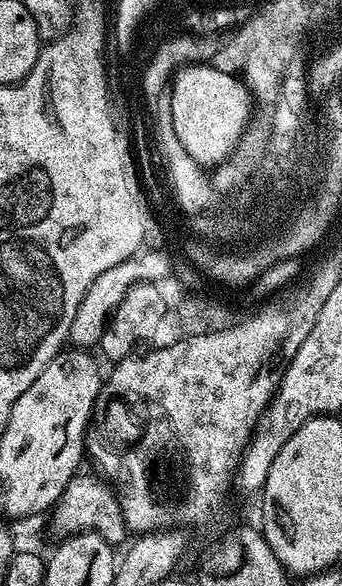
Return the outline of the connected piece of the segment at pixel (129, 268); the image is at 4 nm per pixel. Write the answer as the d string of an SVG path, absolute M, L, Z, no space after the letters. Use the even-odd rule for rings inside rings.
M139 252L124 263L116 263L116 267L108 267L108 271L98 275L92 287L88 287L88 295L84 295L80 303L80 311L76 311L76 319L72 321L69 340L71 346L87 351L93 350L101 342L110 318L114 316L115 309L125 299L127 291L143 283L162 283L160 281L164 280L169 273L171 276L172 261L165 252L164 254L146 252Z

